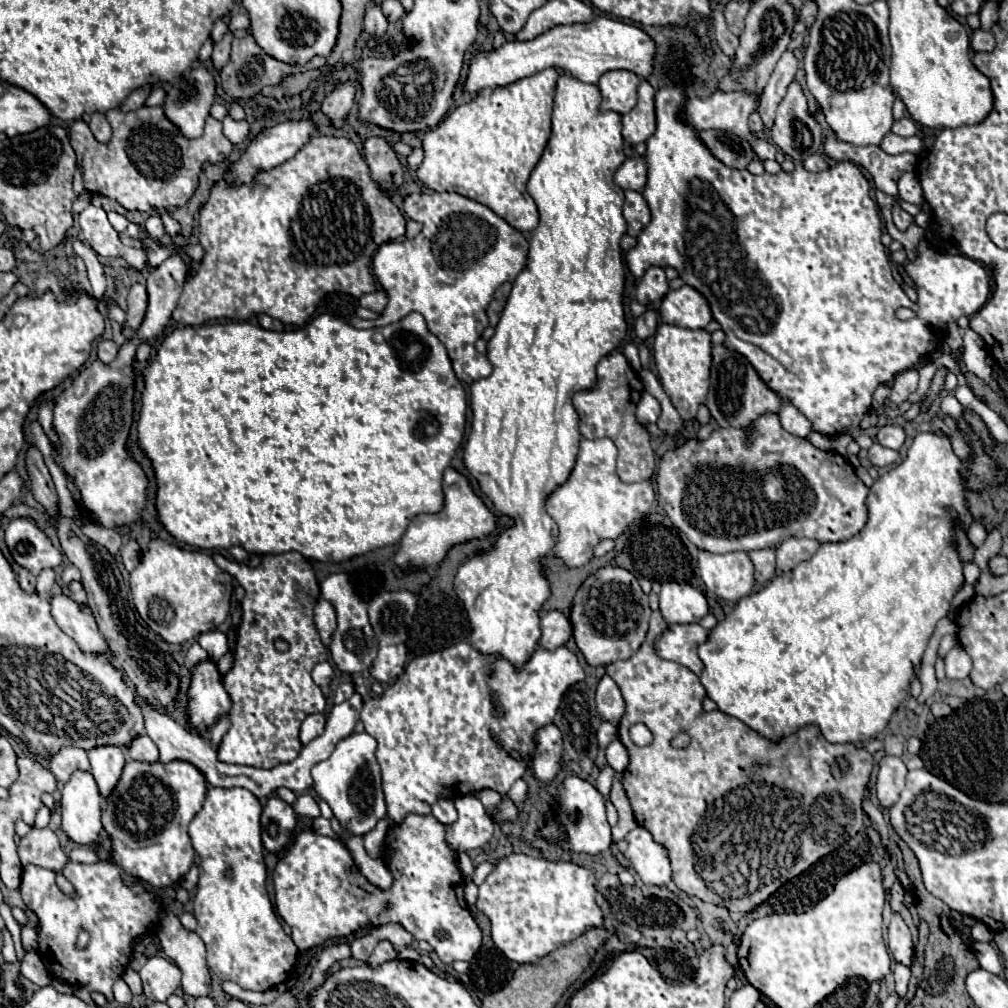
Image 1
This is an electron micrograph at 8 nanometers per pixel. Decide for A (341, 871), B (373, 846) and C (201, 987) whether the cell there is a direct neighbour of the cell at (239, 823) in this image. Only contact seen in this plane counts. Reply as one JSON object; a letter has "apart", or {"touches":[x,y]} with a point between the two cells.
{"A":{"touches":[294,943]},"B":"apart","C":{"touches":[205,953]}}

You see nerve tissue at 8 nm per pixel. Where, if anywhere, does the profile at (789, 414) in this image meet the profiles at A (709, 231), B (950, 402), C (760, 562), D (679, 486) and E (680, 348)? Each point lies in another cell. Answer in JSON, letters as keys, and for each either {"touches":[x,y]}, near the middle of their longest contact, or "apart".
{"A":{"touches":[800,411]},"B":"apart","C":"apart","D":{"touches":[786,429]},"E":"apart"}

